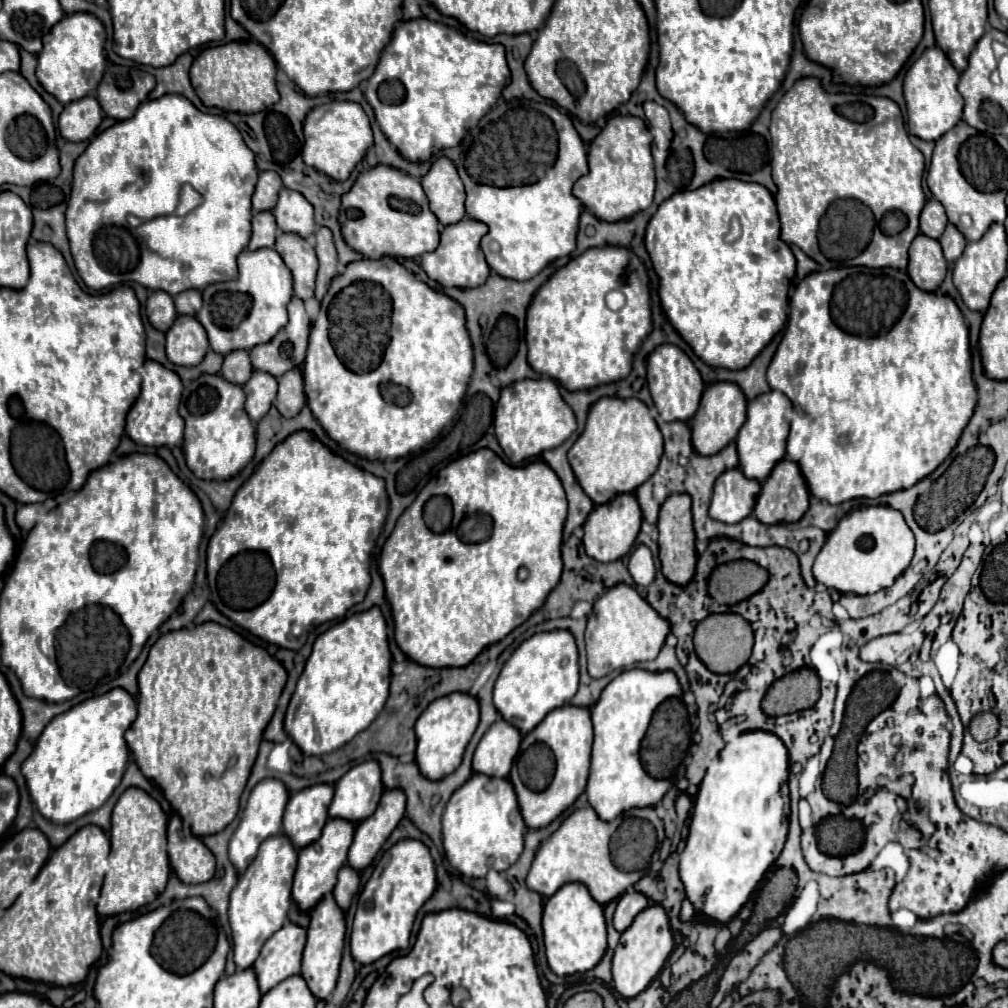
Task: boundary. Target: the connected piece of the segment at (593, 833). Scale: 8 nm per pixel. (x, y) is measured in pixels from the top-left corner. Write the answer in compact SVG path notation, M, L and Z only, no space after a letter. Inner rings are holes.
M592 807L574 811L570 817L564 819L558 831L554 831L552 837L546 839L542 847L538 847L530 873L526 877L526 887L530 891L540 893L542 897L550 897L566 883L584 883L590 895L594 897L594 901L600 905L606 905L612 899L620 897L630 885L634 885L644 875L640 871L632 871L632 873L618 871L610 861L610 851L608 851L610 837L618 829L623 816L624 814L618 816L616 821L608 823L602 821Z

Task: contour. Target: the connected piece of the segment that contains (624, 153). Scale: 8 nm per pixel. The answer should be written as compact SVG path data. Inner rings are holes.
M632 115L612 117L600 135L590 143L590 173L574 183L574 195L600 221L622 221L652 203L654 195L654 161L650 153L652 135L642 119Z

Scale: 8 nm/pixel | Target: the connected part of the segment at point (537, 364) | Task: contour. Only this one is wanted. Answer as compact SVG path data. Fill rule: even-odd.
M592 247L576 259L570 259L566 267L558 269L536 291L526 315L525 342L528 345L528 363L536 373L556 379L568 391L584 391L598 385L616 383L628 377L632 357L650 331L650 289L646 269L640 259L624 247ZM610 289L618 289L626 295L626 305L618 311L610 311L606 305L606 293Z

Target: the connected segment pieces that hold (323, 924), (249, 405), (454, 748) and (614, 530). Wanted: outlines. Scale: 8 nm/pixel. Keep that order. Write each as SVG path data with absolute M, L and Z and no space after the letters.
M326 895L312 911L310 911L310 927L308 927L308 937L304 945L304 955L302 955L302 971L300 975L308 983L308 989L316 999L326 999L338 981L338 967L342 959L342 949L344 949L344 935L346 935L346 925L344 925L344 915L342 909L336 905L332 895Z
M254 371L250 381L242 387L246 393L246 413L254 423L260 421L272 407L276 387L278 387L276 379L262 371Z
M466 693L446 695L426 707L416 721L416 763L426 779L444 779L462 763L464 749L478 727L478 701Z
M632 493L618 495L610 503L594 507L594 511L588 515L588 519L584 523L582 541L584 541L586 553L592 559L598 559L600 563L610 563L614 559L622 559L624 555L630 553L630 549L636 541L636 535L640 533L640 525L642 525L642 511Z

